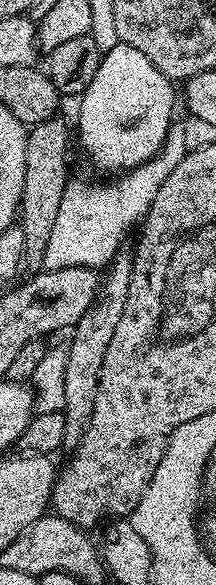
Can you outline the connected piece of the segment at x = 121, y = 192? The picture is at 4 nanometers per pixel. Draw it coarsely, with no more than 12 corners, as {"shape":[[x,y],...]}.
{"shape":[[171,123],[147,164],[67,183],[49,270],[102,270],[188,151]]}

